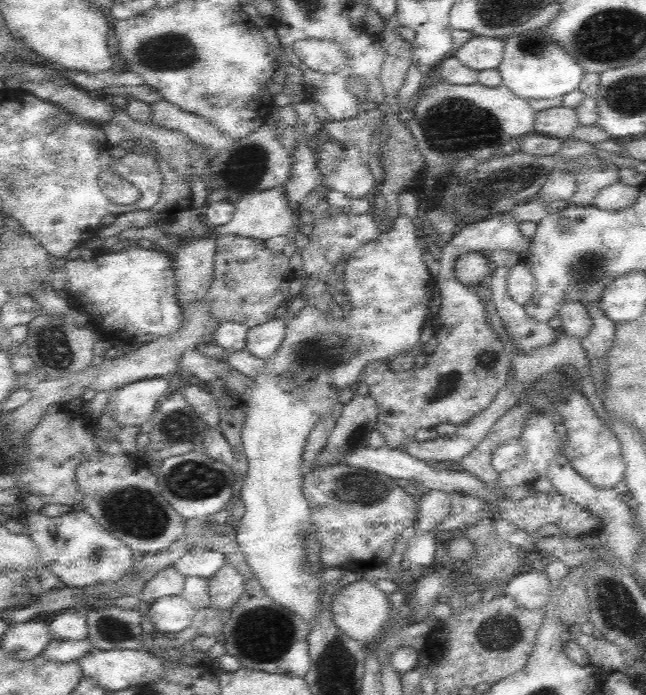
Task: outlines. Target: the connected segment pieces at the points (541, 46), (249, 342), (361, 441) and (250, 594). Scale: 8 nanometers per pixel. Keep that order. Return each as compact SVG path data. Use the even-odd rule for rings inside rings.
M530 30L526 34L512 34L506 38L504 56L498 66L504 86L508 86L516 96L532 100L532 98L560 98L578 90L582 76L586 74L580 64L572 60L552 38L548 38L542 30Z
M270 320L266 324L258 324L246 332L246 346L252 356L262 358L262 360L272 360L276 356L276 350L280 350L284 338L286 338L286 322L280 320Z
M356 394L344 404L342 414L324 446L312 462L314 470L342 464L358 448L370 448L372 432L378 428L378 406L370 396Z
M256 576L246 578L244 594L234 606L230 620L224 624L226 636L226 654L240 660L242 666L254 668L268 674L286 674L286 676L306 676L310 668L310 644L308 634L312 630L312 622L302 616L290 612L284 606L272 602L266 596L260 580Z

